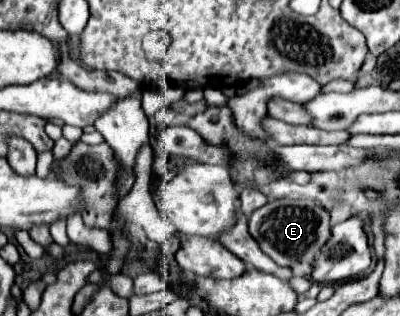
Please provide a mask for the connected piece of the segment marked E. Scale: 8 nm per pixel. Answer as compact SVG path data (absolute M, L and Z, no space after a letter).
M271 200L251 214L249 234L259 242L261 250L271 256L279 266L291 266L295 260L311 264L331 236L329 212L321 208L315 200Z

